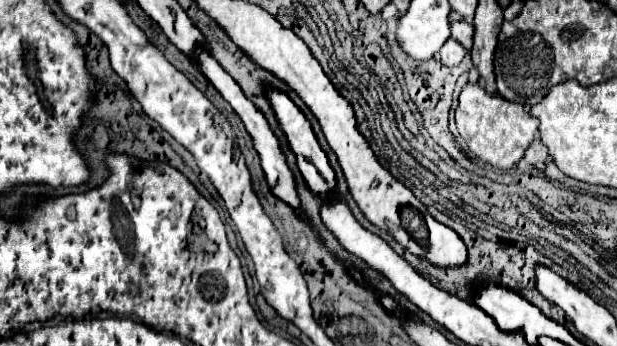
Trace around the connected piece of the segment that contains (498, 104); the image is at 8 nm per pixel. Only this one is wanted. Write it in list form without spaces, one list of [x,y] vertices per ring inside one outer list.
[[[466,84],[460,94],[460,104],[456,108],[458,132],[466,140],[468,148],[482,162],[494,168],[500,168],[500,170],[514,168],[522,160],[526,148],[534,142],[538,124],[540,124],[538,118],[530,116],[530,112],[522,104],[502,100],[500,96],[492,96],[478,84],[476,86]]]

